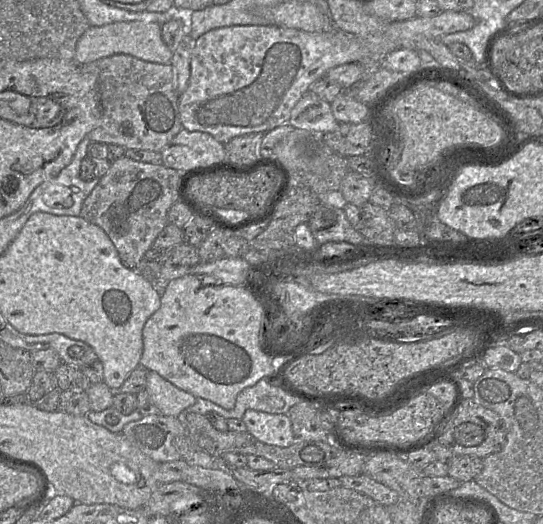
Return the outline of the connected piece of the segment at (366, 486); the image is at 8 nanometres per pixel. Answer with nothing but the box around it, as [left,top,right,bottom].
[339,473,400,507]

